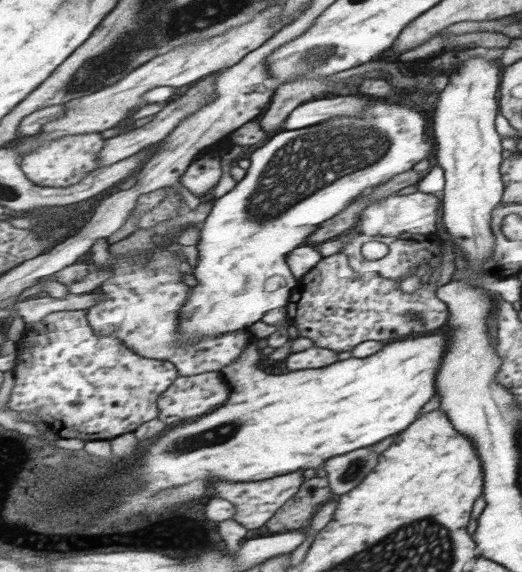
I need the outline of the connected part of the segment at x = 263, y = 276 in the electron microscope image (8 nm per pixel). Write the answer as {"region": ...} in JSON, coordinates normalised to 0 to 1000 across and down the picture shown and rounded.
{"region":[[[709,173],[703,178],[701,199],[693,206],[670,206],[670,203],[649,203],[644,206],[630,206],[625,213],[609,217],[594,224],[573,224],[571,227],[546,227],[536,234],[525,234],[513,240],[511,248],[485,267],[481,273],[481,290],[475,295],[471,308],[456,320],[456,325],[425,346],[414,348],[408,365],[398,381],[391,388],[387,407],[383,411],[383,421],[379,430],[381,437],[381,460],[372,470],[372,479],[379,484],[381,498],[370,502],[370,512],[364,514],[364,526],[356,535],[351,535],[347,554],[349,575],[347,575],[347,603],[374,603],[385,598],[385,589],[427,586],[433,582],[452,582],[464,575],[481,573],[492,563],[502,559],[502,552],[513,545],[513,542],[525,542],[525,538],[536,538],[554,531],[554,523],[559,519],[559,507],[569,500],[569,488],[561,481],[561,474],[556,472],[552,460],[552,444],[559,442],[563,435],[569,435],[579,427],[586,427],[588,416],[605,406],[611,392],[625,388],[630,381],[644,378],[649,371],[655,371],[672,353],[686,348],[693,337],[701,336],[709,329],[716,329],[728,322],[743,318],[749,311],[761,308],[761,304],[776,302],[785,297],[789,290],[797,290],[801,283],[828,276],[835,262],[831,252],[816,252],[816,213],[808,206],[808,198],[784,185],[770,185],[762,180],[747,180],[747,175]]]}

